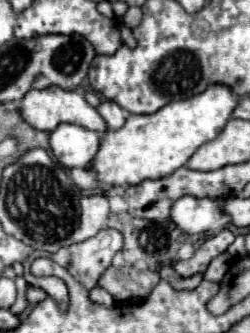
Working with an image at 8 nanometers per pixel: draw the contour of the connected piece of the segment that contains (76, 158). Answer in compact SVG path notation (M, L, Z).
M59 124L51 136L49 144L53 156L65 168L89 168L93 156L99 150L99 136L77 124Z

